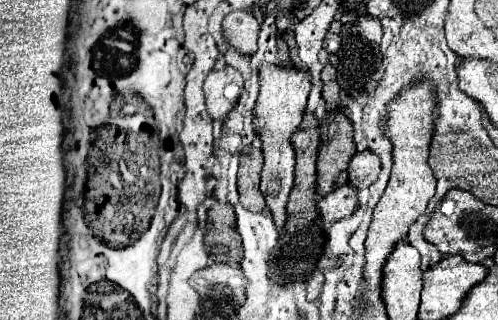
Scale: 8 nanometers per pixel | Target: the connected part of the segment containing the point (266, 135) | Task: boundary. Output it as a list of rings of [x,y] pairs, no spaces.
[[[259,66],[259,76],[261,76],[261,90],[253,112],[253,124],[257,128],[257,134],[261,136],[265,154],[265,164],[261,172],[261,192],[273,214],[277,230],[283,230],[287,220],[285,210],[287,198],[295,184],[295,148],[291,144],[291,136],[303,120],[311,84],[307,72],[299,72],[287,66]]]

